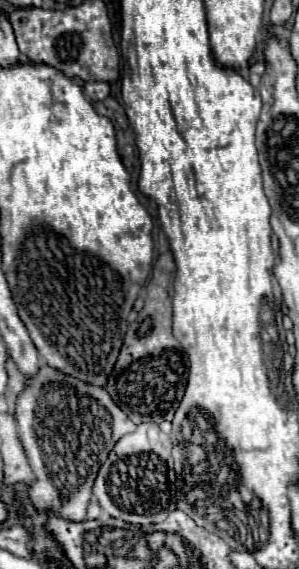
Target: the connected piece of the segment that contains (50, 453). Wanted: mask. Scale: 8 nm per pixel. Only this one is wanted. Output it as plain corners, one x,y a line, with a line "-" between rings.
42,366
38,374
28,380
26,390
18,396
16,420
22,446
36,474
36,482
30,484
34,506
38,510
58,512
62,518
68,520
86,520
86,506
92,494
92,482
98,474
98,466
108,458
110,450
124,434
136,430
136,424
132,424
132,420
114,404
104,388
80,384
80,380
72,380
48,366

